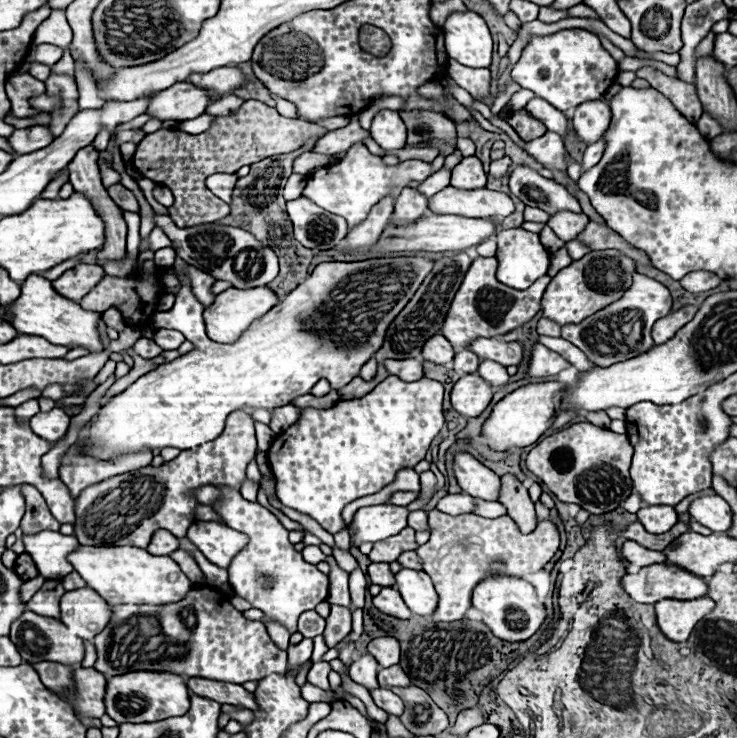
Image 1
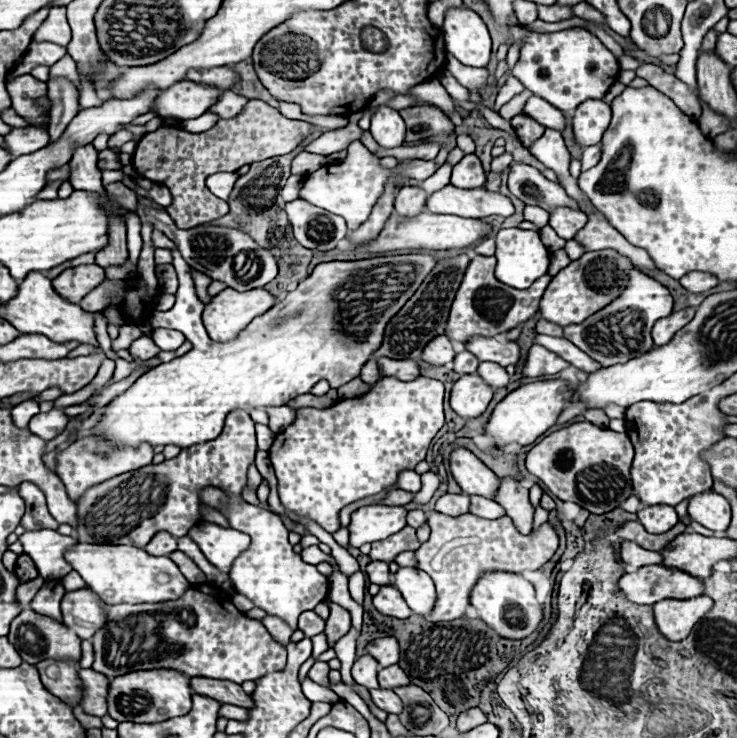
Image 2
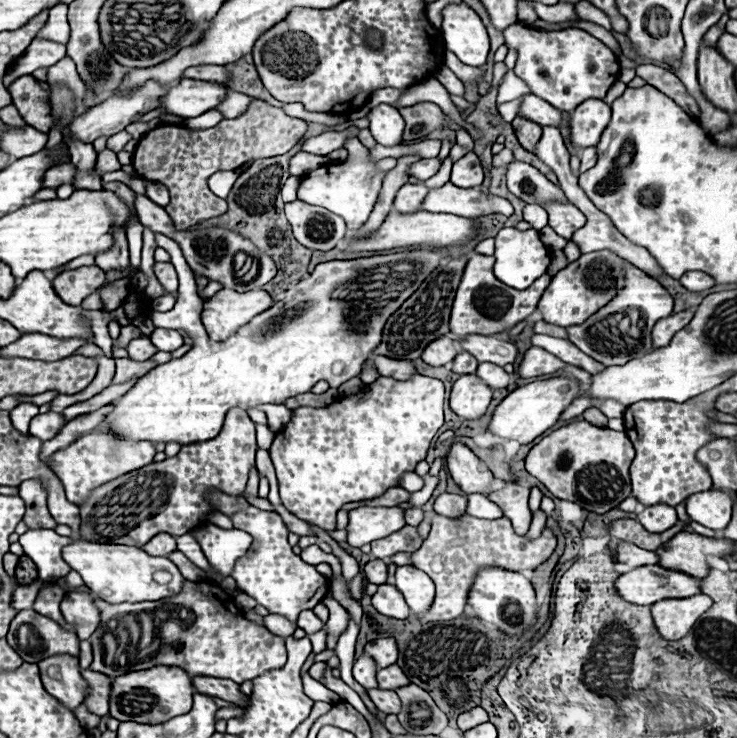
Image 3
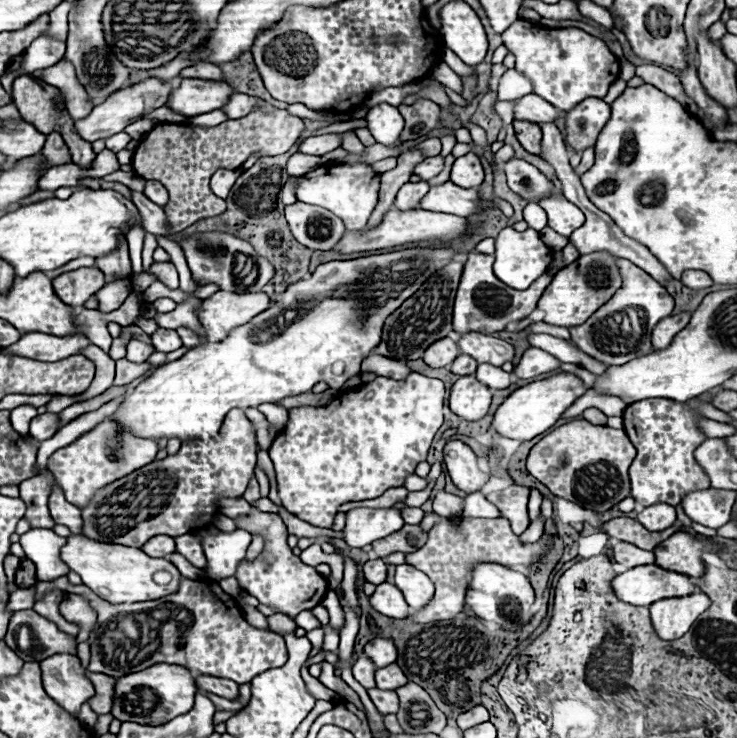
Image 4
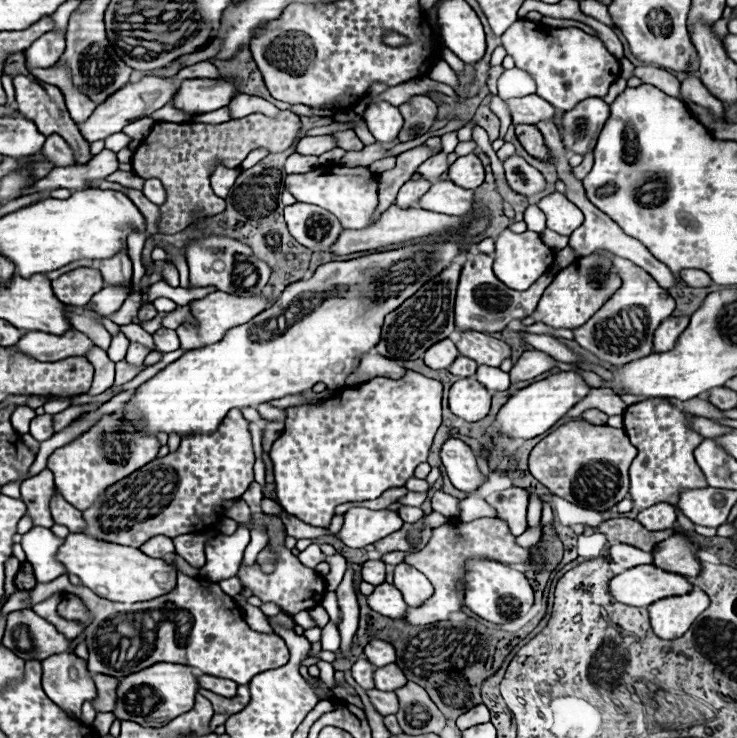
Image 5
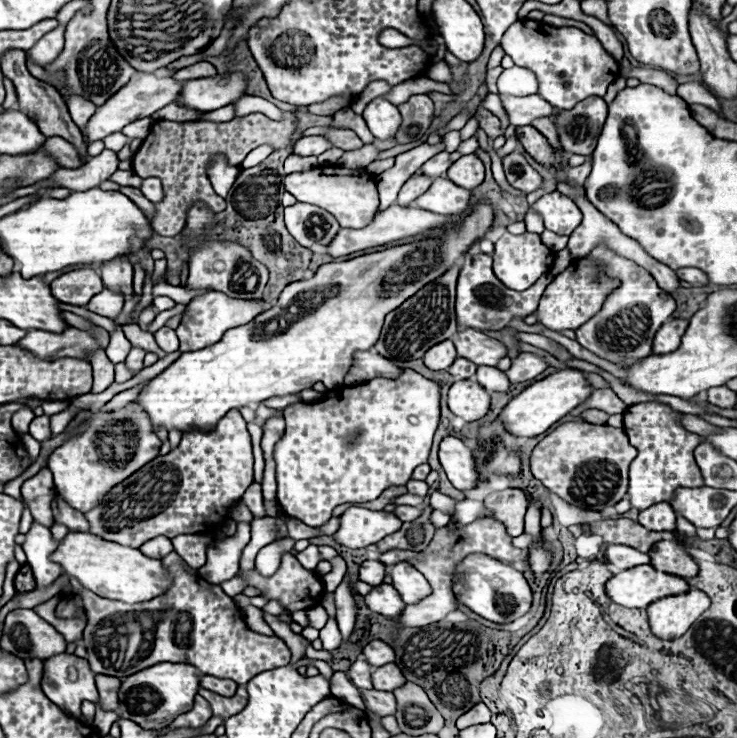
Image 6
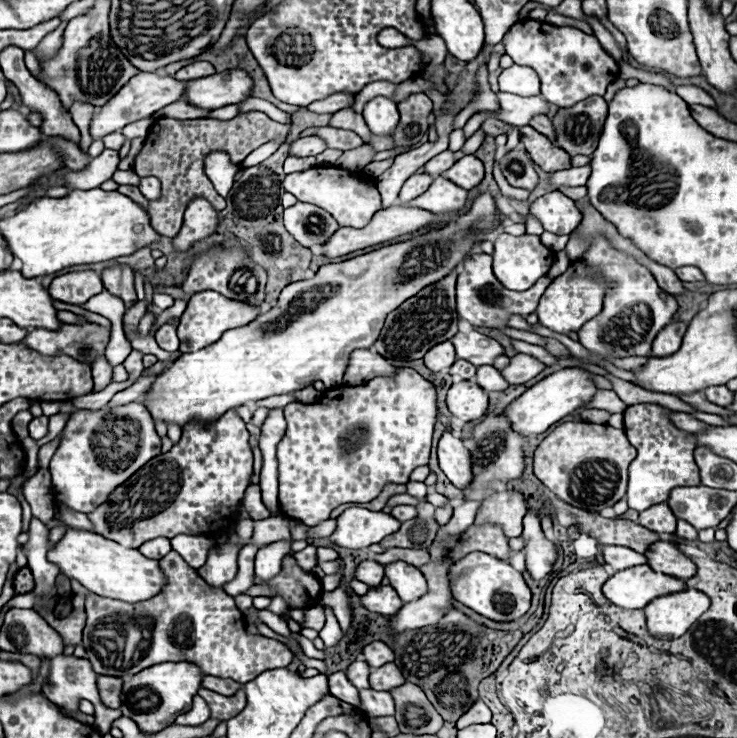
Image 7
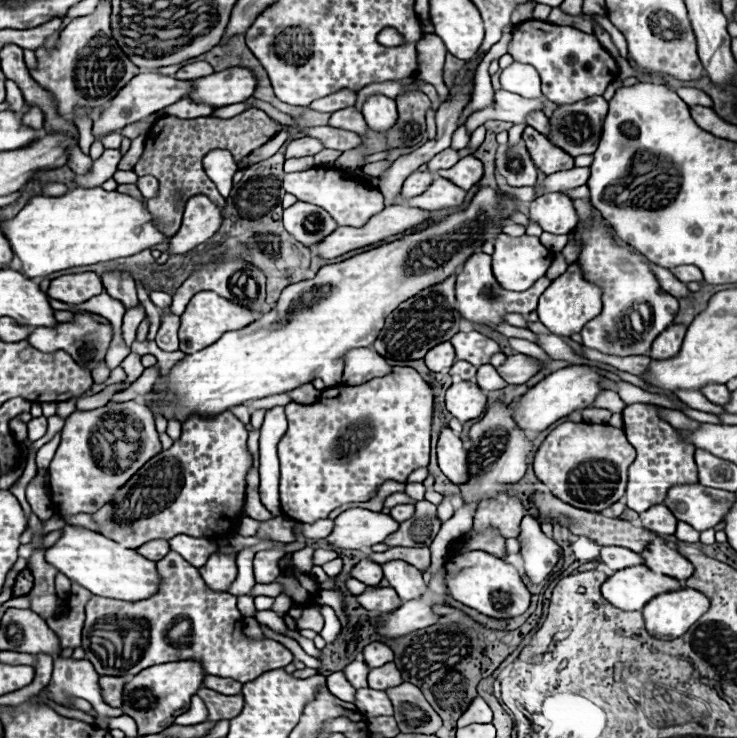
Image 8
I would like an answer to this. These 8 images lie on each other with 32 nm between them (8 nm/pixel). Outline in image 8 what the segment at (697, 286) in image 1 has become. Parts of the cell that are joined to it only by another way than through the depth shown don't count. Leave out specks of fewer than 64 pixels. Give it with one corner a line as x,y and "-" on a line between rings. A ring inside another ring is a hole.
676,266
676,268
670,268
670,272
684,284
688,284
688,282
700,282
702,284
702,274
696,266

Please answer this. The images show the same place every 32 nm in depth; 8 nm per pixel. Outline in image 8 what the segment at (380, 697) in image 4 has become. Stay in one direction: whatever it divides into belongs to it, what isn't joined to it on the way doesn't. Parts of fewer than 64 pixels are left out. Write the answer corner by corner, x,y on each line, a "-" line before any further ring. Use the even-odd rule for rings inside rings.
372,688
356,690
354,704
366,718
372,718
372,716
392,716
392,704
390,704
388,696
384,692
372,690

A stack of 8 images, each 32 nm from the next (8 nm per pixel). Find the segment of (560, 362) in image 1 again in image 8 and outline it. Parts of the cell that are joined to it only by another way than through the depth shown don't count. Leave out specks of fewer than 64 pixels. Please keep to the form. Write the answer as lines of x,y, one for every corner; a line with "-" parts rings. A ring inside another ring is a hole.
514,354
514,356
508,356
506,362
502,366
498,366
496,370
508,384
524,384
540,370
540,366
534,364
524,354

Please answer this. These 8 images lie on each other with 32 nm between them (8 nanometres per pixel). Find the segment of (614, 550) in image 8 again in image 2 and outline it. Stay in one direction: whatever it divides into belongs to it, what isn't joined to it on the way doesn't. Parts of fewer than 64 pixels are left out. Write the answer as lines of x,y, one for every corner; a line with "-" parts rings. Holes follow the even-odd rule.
622,542
620,550
618,550
618,556
620,556
620,562
624,562
630,568
640,568
640,566
662,562
662,556
658,552
644,550
644,548
636,546
634,542

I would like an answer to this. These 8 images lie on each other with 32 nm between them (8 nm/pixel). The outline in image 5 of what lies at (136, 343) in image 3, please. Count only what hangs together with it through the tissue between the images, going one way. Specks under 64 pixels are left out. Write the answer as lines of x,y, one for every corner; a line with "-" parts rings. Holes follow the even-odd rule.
130,344
128,354
126,354
126,362
132,364
132,366
142,366
148,352
150,352
150,350
144,348
144,346
140,346
140,344

